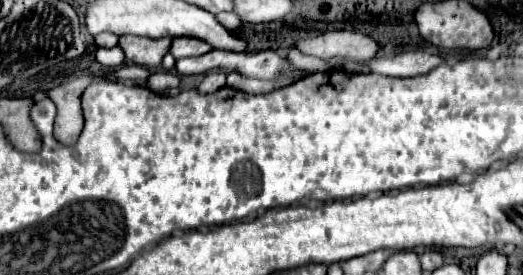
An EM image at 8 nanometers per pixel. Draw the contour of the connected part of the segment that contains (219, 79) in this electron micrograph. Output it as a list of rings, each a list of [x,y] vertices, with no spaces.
[[[210,72],[210,74],[206,74],[206,78],[198,86],[198,90],[202,94],[206,94],[206,92],[216,92],[222,86],[226,86],[226,74],[224,72]]]

